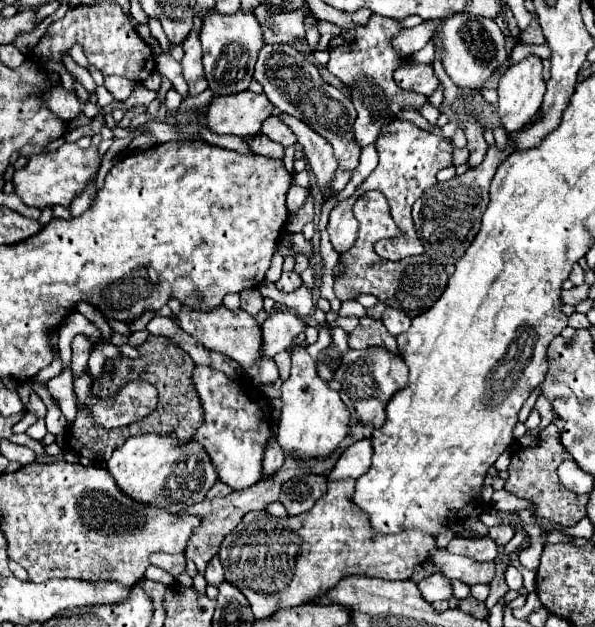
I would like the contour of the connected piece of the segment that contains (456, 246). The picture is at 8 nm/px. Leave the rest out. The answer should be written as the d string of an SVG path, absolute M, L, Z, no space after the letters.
M510 143L502 153L498 149L492 151L490 147L484 163L474 167L474 171L466 171L460 177L436 183L434 187L430 187L430 191L426 191L426 195L422 195L422 199L414 203L414 225L424 245L424 251L430 259L442 265L454 265L466 253L466 249L470 247L480 229L480 217L488 207L490 181L496 173L496 167L504 161L508 153L512 153Z

